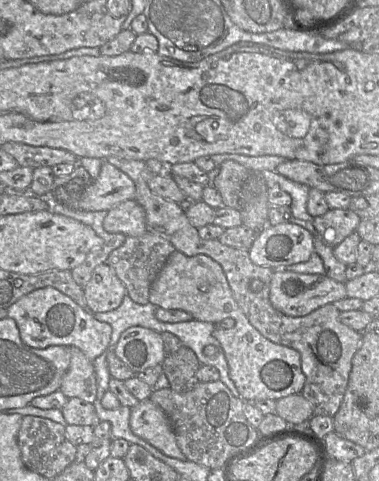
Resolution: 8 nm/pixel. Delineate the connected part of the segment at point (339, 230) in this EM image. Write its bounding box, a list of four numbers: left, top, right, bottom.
[312,209,361,248]

